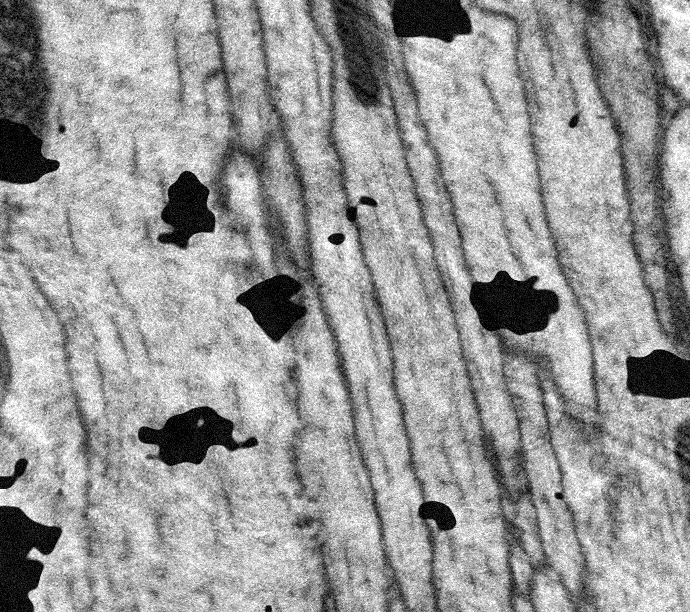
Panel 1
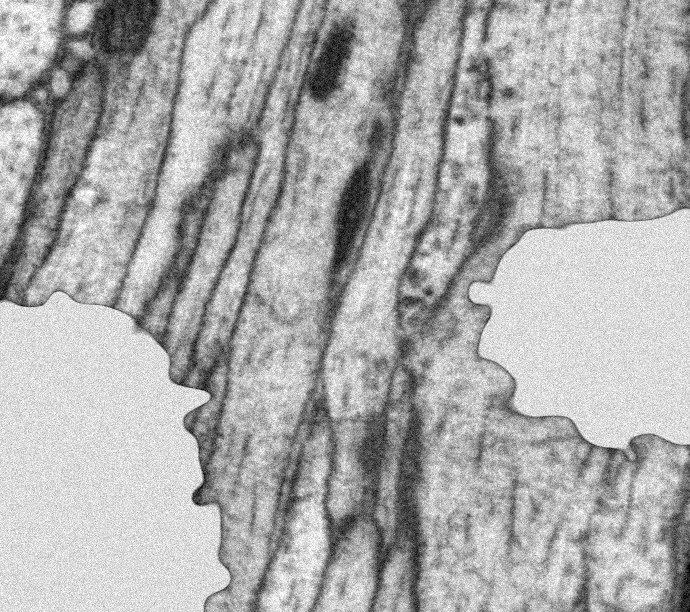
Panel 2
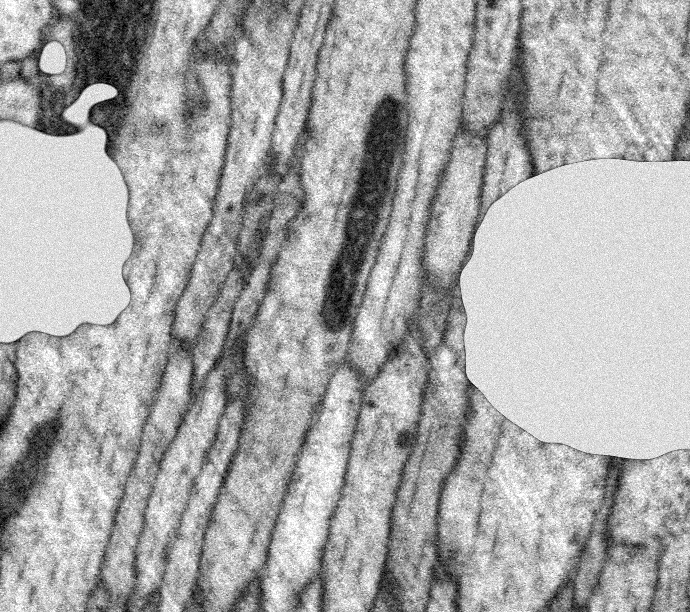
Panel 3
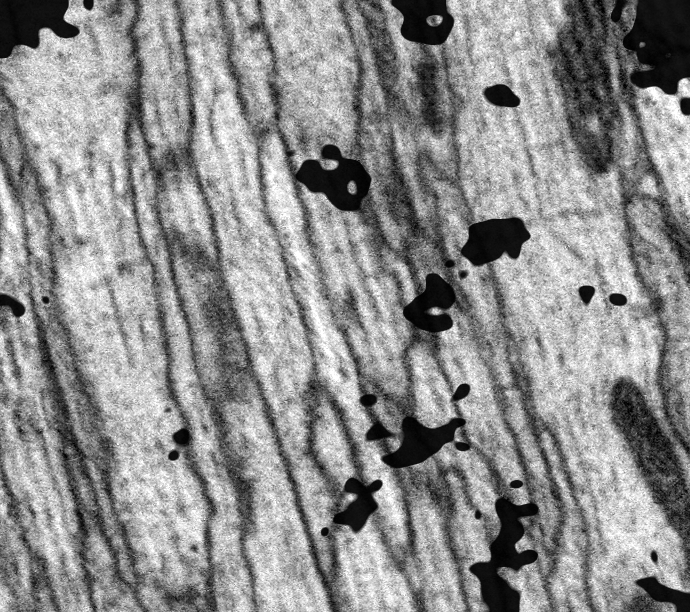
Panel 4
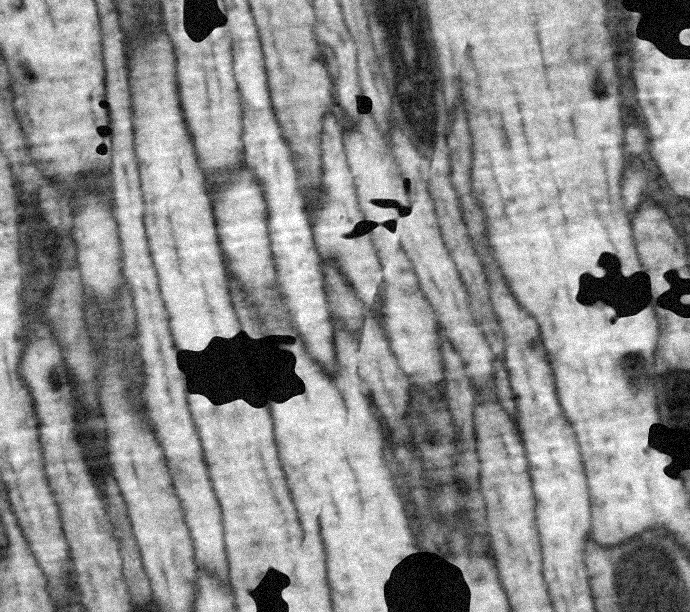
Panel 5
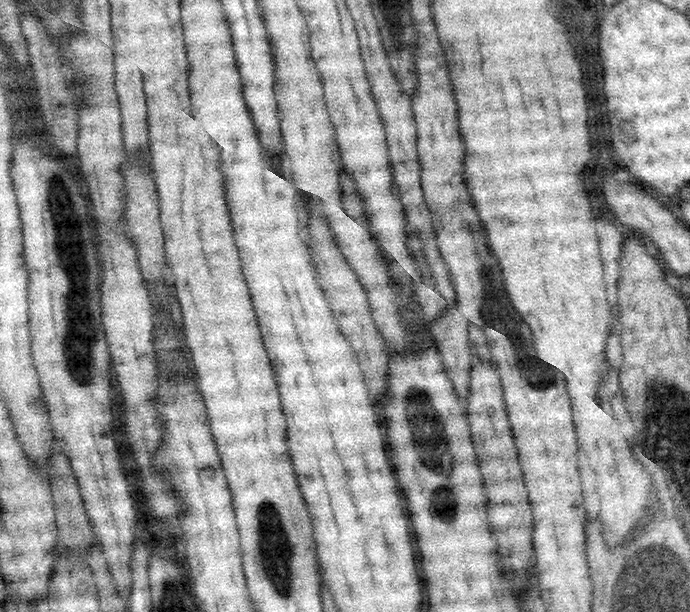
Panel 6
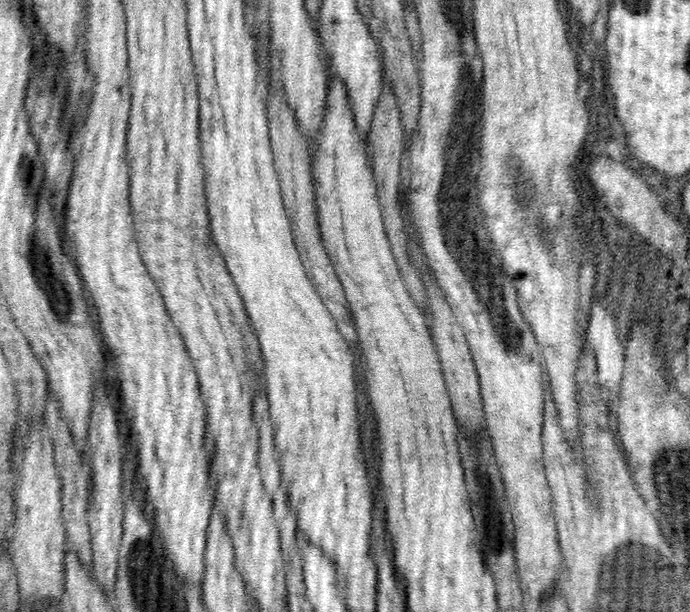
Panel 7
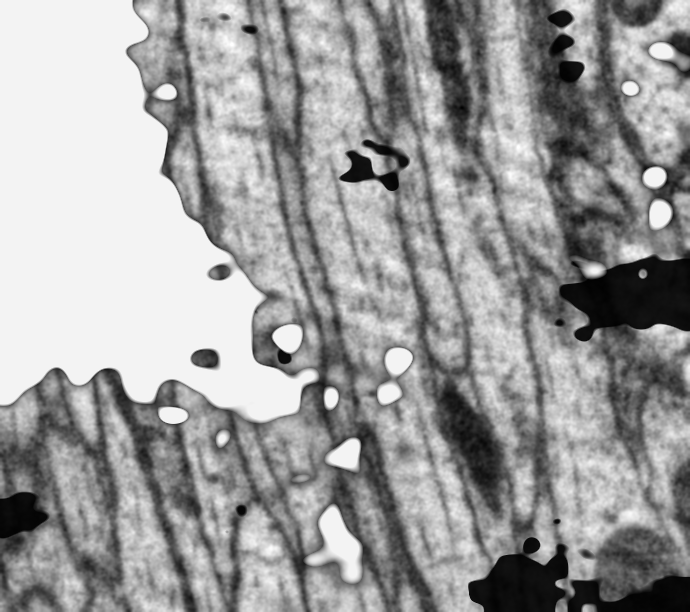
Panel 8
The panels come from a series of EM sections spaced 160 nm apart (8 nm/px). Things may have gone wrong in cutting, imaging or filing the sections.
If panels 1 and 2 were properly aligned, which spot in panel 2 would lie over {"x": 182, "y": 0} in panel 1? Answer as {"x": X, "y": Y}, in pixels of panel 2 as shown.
{"x": 507, "y": 11}

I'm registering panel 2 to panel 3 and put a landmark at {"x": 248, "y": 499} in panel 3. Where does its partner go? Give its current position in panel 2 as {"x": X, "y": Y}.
{"x": 251, "y": 493}

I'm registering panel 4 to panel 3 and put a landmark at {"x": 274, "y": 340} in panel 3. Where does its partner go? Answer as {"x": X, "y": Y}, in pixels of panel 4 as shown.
{"x": 415, "y": 340}

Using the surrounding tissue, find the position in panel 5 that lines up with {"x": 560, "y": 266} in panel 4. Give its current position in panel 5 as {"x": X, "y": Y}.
{"x": 566, "y": 250}

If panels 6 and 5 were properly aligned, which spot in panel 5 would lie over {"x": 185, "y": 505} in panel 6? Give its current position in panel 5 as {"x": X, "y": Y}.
{"x": 165, "y": 510}

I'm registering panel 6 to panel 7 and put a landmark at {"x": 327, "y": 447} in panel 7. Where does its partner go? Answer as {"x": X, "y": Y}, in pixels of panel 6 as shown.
{"x": 335, "y": 462}

